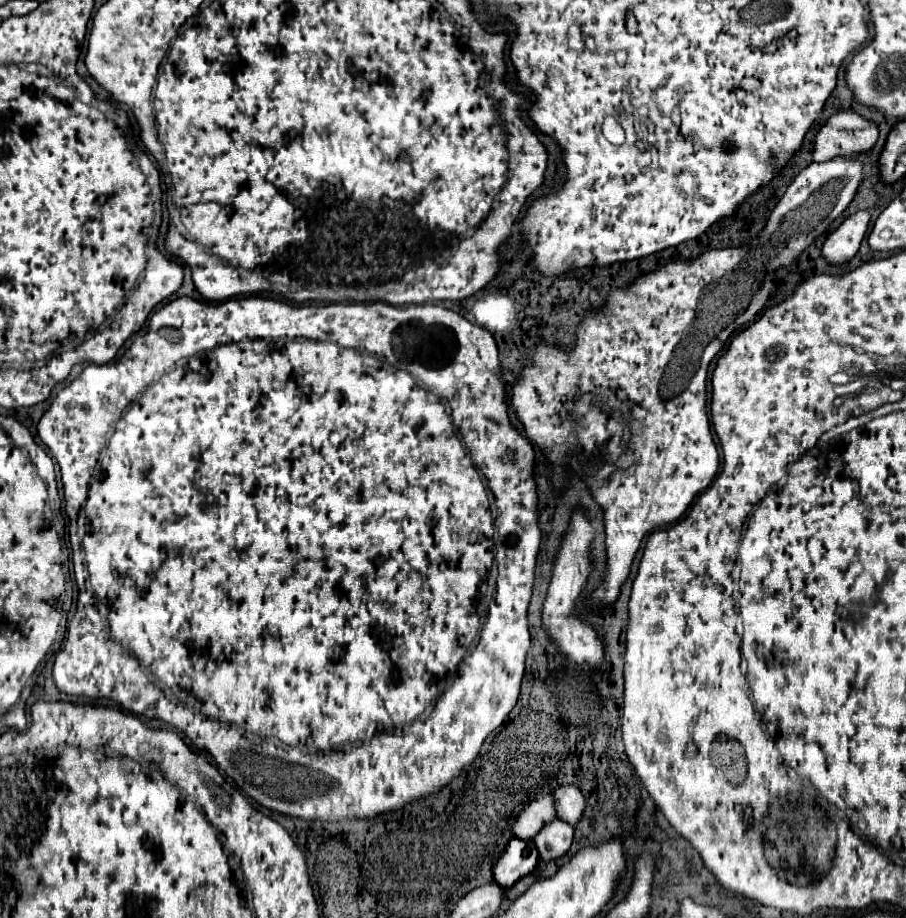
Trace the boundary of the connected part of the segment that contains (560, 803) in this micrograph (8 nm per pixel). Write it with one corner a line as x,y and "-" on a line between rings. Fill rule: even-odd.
563,785
553,795
557,795
557,817
577,825
587,807
587,795
577,785

